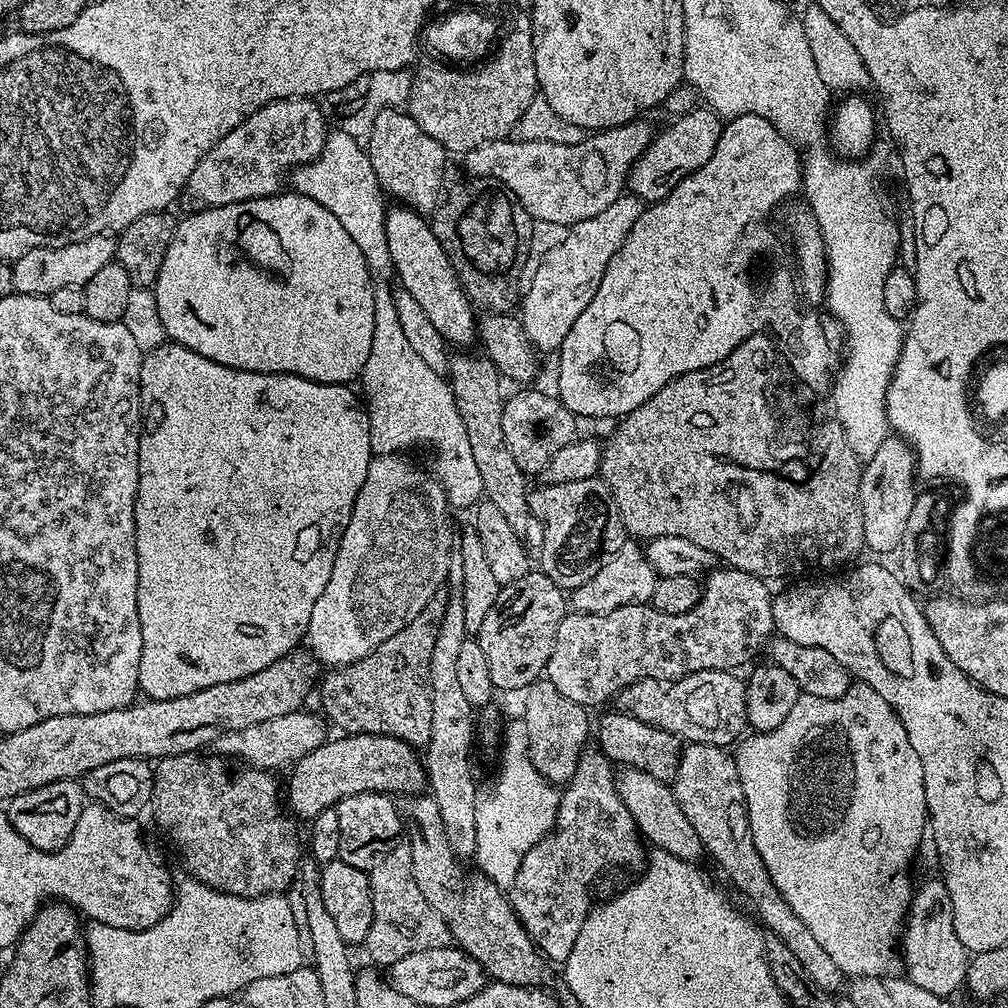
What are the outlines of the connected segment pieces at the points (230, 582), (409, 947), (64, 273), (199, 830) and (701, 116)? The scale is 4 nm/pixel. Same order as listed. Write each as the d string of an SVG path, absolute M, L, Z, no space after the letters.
M165 342L165 343L162 343L162 344L161 344L161 345L159 345L159 347L158 347L158 348L155 348L155 349L153 349L153 350L152 350L152 351L149 351L149 352L148 352L148 353L147 353L147 355L145 355L145 356L144 356L144 357L143 357L143 359L141 359L141 361L140 361L140 402L141 402L141 405L144 405L144 406L148 406L148 404L152 404L152 408L153 408L153 410L154 410L154 411L156 411L156 412L160 412L160 432L161 432L161 434L162 434L162 435L164 435L164 436L172 436L172 437L170 437L170 438L169 438L169 440L168 440L168 460L164 460L164 461L162 461L162 462L161 462L161 464L160 464L160 468L148 468L148 467L145 467L145 468L144 468L144 469L143 469L143 472L142 472L142 475L141 475L141 476L140 476L140 477L139 477L139 478L138 478L138 494L137 494L137 495L136 495L136 507L135 507L135 508L134 508L134 522L135 522L135 523L136 523L136 549L137 549L137 550L138 550L138 622L142 622L142 662L141 662L141 663L140 663L140 669L139 669L139 670L138 670L138 678L139 678L139 679L140 679L140 692L141 692L141 693L143 693L143 695L144 695L144 696L145 696L145 697L147 697L147 699L150 699L150 700L169 700L169 699L170 699L170 698L182 698L182 697L183 697L183 696L185 696L185 695L186 695L186 694L194 694L194 693L195 693L195 692L197 692L197 691L198 691L198 690L202 690L202 689L203 689L203 688L205 688L205 687L206 687L206 686L218 686L218 685L219 685L219 684L221 684L221 683L222 683L222 682L234 682L234 681L235 681L235 680L241 680L241 679L242 679L242 678L246 678L246 677L247 677L247 676L249 676L249 675L250 675L250 674L258 674L258 670L266 670L266 666L270 666L270 665L271 665L271 664L273 664L273 663L274 663L274 662L278 662L278 661L279 661L279 660L280 660L280 659L282 659L282 658L283 658L283 657L284 657L284 656L286 656L286 655L288 655L288 653L290 653L290 652L295 652L295 651L297 651L297 649L299 649L299 648L300 648L300 647L301 647L301 644L302 644L302 641L303 641L303 640L304 640L304 639L305 639L305 637L307 637L307 635L308 635L308 627L309 627L309 626L310 626L310 614L314 614L314 602L318 602L318 597L320 597L320 595L321 595L321 594L322 594L322 590L326 590L326 582L330 582L330 570L334 570L334 558L335 558L335 557L336 557L336 551L337 551L337 550L338 550L338 546L339 546L339 545L340 545L340 539L341 539L341 538L342 538L342 534L343 534L343 533L344 533L344 527L345 527L345 526L346 526L346 525L348 525L348 519L349 519L349 518L350 518L350 514L351 514L351 513L352 513L352 507L353 507L353 506L354 506L354 502L355 502L355 501L356 501L356 499L357 499L357 498L358 498L358 490L362 490L362 482L366 482L366 470L367 470L367 469L368 469L368 467L369 467L369 466L370 466L370 462L371 462L371 461L372 461L372 458L373 458L373 455L374 455L374 453L373 453L373 451L372 451L372 447L371 447L371 446L370 446L370 422L369 422L369 421L368 421L368 414L367 414L367 411L366 411L366 408L365 408L365 405L364 405L364 404L363 404L363 403L362 403L362 400L361 400L361 397L360 397L360 396L359 396L359 395L357 395L357 393L356 393L356 396L357 396L357 397L356 397L356 396L355 396L355 394L354 394L354 393L352 393L352 392L351 392L351 390L350 390L350 389L351 389L351 387L349 387L349 385L348 385L348 384L319 384L319 383L318 383L318 382L314 382L314 381L313 381L313 380L307 380L307 379L306 379L306 378L302 378L302 377L301 377L301 376L287 376L287 375L286 375L286 374L282 374L282 373L281 373L281 372L247 372L247 371L246 371L246 370L238 370L238 369L237 369L237 368L231 368L231 367L230 367L230 366L222 366L222 365L221 365L221 364L219 364L219 363L218 363L218 362L214 362L214 361L213 361L213 360L211 360L211 359L210 359L210 358L202 358L202 357L201 357L201 356L200 356L200 355L199 355L199 354L198 354L198 353L197 353L197 352L195 352L195 351L194 351L194 350L190 350L190 349L189 349L189 348L183 348L183 346L181 346L181 344L174 344L174 343L171 343L171 342Z
M400 842L391 848L386 858L382 858L382 862L372 868L368 881L372 891L374 918L370 922L366 949L368 948L368 956L373 960L373 965L390 966L398 962L398 958L406 958L406 954L418 954L418 950L447 948L453 943L446 922L440 917L438 910L434 910L434 906L426 902L422 890L418 890L407 843Z
M111 235L91 236L82 242L67 244L61 248L35 248L22 254L12 264L14 286L17 292L31 296L51 298L54 290L61 286L82 286L102 270L102 266L113 263L116 254L116 241Z
M187 752L177 756L165 756L155 765L152 773L152 802L150 812L156 815L156 824L172 839L172 844L178 851L184 855L184 864L189 868L191 875L200 880L206 886L216 888L219 892L234 894L242 898L258 898L259 896L274 895L276 893L285 893L294 884L298 876L298 869L302 861L302 844L296 841L296 828L293 817L286 811L282 803L282 788L276 785L276 780L271 771L254 768L251 766L241 767L241 772L235 772L231 768L229 761L219 754L204 757L204 754Z
M697 106L690 112L684 112L681 116L671 121L669 128L664 128L653 135L650 146L646 146L644 153L634 162L634 166L628 175L627 191L645 202L655 202L666 198L694 170L706 166L710 162L710 154L714 154L714 146L718 146L721 117L717 116L707 106Z

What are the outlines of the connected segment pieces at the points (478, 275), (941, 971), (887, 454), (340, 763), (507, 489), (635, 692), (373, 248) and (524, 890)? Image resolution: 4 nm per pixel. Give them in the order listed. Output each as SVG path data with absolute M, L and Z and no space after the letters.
M463 179L444 181L440 203L430 216L434 238L438 238L460 285L477 309L484 308L480 310L488 314L511 313L522 296L519 275L530 246L532 215L496 180Z
M943 879L928 880L921 888L919 885L906 917L906 929L902 934L902 964L908 967L907 979L912 980L914 986L922 986L922 990L930 990L930 994L952 998L959 988L965 987L969 959L968 949L962 946L962 942L958 942L958 934L954 934L954 910L950 906L950 890L946 890Z
M890 434L882 446L878 446L874 458L870 458L860 469L860 505L862 506L862 526L864 543L876 552L895 553L902 542L906 521L914 502L918 485L918 465L912 448L905 440Z
M340 734L337 740L325 739L322 746L310 750L301 760L297 760L291 769L292 777L286 784L286 804L293 817L301 816L304 822L310 822L322 810L335 808L342 798L362 794L363 792L382 792L385 794L420 794L426 788L426 767L421 753L415 747L402 742L393 736L379 736L378 734Z
M483 354L453 355L448 362L446 379L452 388L458 414L462 414L466 434L470 437L470 451L474 453L474 462L482 477L483 499L494 502L494 506L498 506L498 511L505 516L506 522L510 522L510 526L514 526L516 532L527 533L528 524L530 525L529 477L518 466L518 462L514 462L510 446L506 446L506 434L502 434L502 410L506 396L505 393L500 393L500 371Z
M702 670L677 680L639 680L621 690L614 708L694 744L732 746L745 735L748 722L745 681L736 676L732 670Z
M341 130L329 131L320 155L308 164L301 164L295 169L295 176L295 191L314 198L314 202L322 202L322 206L326 206L326 210L330 210L330 214L334 214L334 218L342 222L346 234L350 234L350 238L354 238L354 243L358 245L358 250L362 250L368 273L373 278L391 277L393 271L390 262L390 246L386 246L384 225L385 197L374 174L374 166L370 166L366 148Z
M592 746L585 750L580 755L578 770L574 770L567 784L563 785L556 827L520 860L518 874L510 889L510 903L536 947L549 961L563 962L567 960L570 950L574 950L578 930L582 930L594 907L592 892L615 894L633 883L646 867L646 844L630 810L626 808L626 802L622 802L618 794L617 779L618 772L613 761L599 747Z

